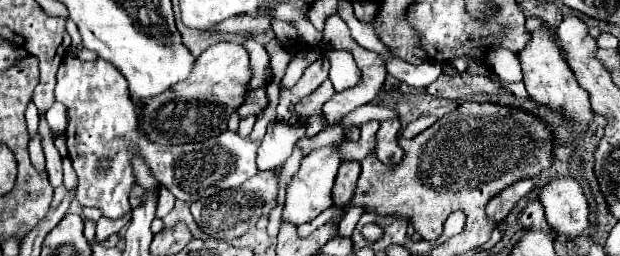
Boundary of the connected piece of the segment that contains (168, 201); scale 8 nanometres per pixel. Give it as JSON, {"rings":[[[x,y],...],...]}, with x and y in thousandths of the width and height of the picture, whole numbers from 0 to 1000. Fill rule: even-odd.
{"rings":[[[258,730],[252,848],[263,852],[281,809],[282,770],[268,734]]]}

